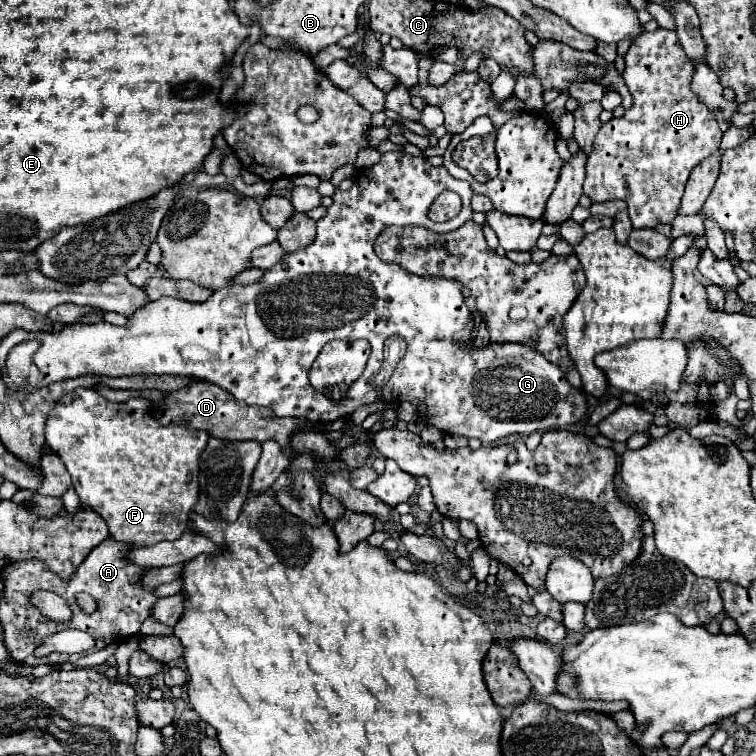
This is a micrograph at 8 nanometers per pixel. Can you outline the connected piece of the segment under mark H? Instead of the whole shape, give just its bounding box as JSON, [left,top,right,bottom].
[584,28,722,228]

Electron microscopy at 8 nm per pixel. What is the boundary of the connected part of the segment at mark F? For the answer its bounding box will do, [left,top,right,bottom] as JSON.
[46,388,210,546]

